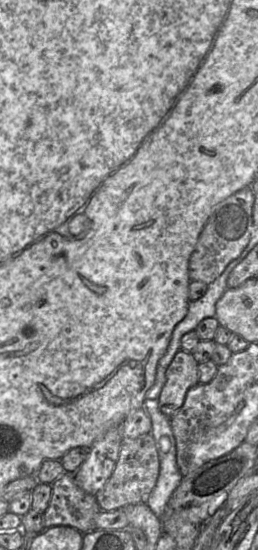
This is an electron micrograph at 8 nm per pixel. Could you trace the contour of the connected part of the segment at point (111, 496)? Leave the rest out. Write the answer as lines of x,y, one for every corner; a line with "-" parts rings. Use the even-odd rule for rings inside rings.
150,433
136,439
123,439
116,466
104,487
96,494
102,511
110,512
127,505
146,504
156,485
160,472
160,459
155,440

